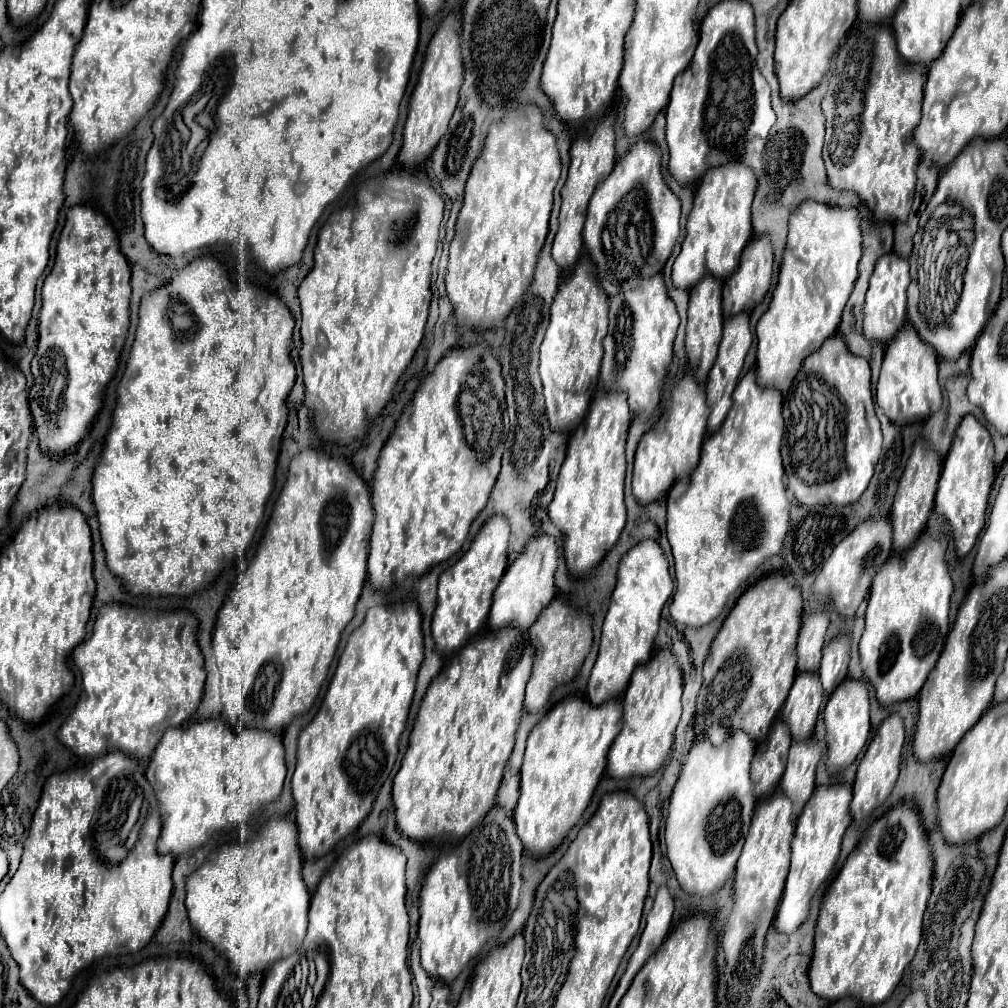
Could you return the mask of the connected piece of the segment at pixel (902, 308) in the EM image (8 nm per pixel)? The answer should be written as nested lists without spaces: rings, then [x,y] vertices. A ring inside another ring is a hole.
[[[890,252],[876,262],[864,304],[864,336],[874,342],[888,342],[906,322],[906,288],[910,284],[908,260]]]

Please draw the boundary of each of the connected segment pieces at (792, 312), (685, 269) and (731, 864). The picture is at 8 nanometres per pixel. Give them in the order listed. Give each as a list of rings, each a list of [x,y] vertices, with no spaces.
[[[806,200],[792,212],[778,286],[756,326],[756,374],[760,386],[774,386],[780,392],[788,392],[804,358],[836,332],[858,278],[860,256],[862,228],[856,208]]]
[[[740,160],[710,168],[702,176],[694,196],[692,212],[686,220],[686,238],[672,268],[674,286],[690,290],[706,274],[724,280],[730,272],[736,270],[740,252],[752,238],[750,204],[756,194],[756,186],[758,180],[754,172]]]
[[[742,732],[742,736],[730,736],[720,746],[712,746],[708,736],[698,734],[688,750],[670,796],[664,826],[666,856],[680,888],[688,894],[708,896],[718,892],[734,874],[756,806],[750,780],[754,748],[756,744]]]

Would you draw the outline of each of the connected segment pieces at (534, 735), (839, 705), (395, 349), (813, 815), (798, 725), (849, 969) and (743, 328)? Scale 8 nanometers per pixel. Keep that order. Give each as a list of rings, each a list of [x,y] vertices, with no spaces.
[[[566,696],[534,726],[526,744],[520,800],[514,810],[516,834],[528,852],[536,856],[550,854],[564,840],[568,830],[578,824],[606,768],[610,744],[620,730],[620,698],[610,698],[602,706],[590,706],[590,702],[582,698]]]
[[[846,678],[842,686],[834,690],[830,696],[826,708],[824,708],[824,724],[828,734],[828,758],[826,768],[830,772],[844,770],[854,762],[858,752],[864,748],[870,736],[870,702],[868,702],[868,690],[866,684],[854,678]]]
[[[398,170],[398,172],[388,172],[383,176],[367,179],[359,188],[357,193],[357,202],[354,206],[347,205],[343,209],[333,213],[326,224],[322,226],[320,234],[318,234],[318,242],[314,248],[314,268],[310,270],[310,274],[302,280],[300,288],[298,288],[298,300],[300,300],[300,308],[302,308],[302,326],[300,326],[300,334],[302,334],[302,350],[300,350],[300,358],[302,358],[302,372],[304,372],[304,390],[306,390],[306,406],[314,412],[316,424],[320,426],[322,436],[326,438],[334,438],[338,442],[350,442],[358,436],[362,436],[370,424],[372,418],[376,418],[382,408],[388,404],[392,390],[398,382],[398,378],[404,374],[406,366],[410,364],[416,348],[420,346],[420,340],[424,336],[424,324],[426,324],[426,316],[428,316],[428,306],[430,306],[430,264],[432,258],[436,254],[436,246],[438,246],[438,228],[442,222],[442,214],[444,214],[444,202],[442,198],[434,192],[430,178],[420,172],[420,170]]]
[[[830,784],[830,786],[816,786],[810,802],[806,802],[802,814],[798,816],[794,840],[792,840],[792,862],[790,872],[786,878],[786,888],[782,894],[782,902],[778,906],[778,914],[774,920],[774,928],[778,932],[790,934],[794,932],[808,916],[810,898],[818,890],[818,886],[830,876],[836,858],[840,854],[842,834],[846,832],[852,816],[850,816],[850,800],[852,800],[852,786],[850,784]]]
[[[798,672],[790,694],[786,698],[786,704],[782,708],[782,718],[790,728],[790,734],[794,740],[810,738],[818,710],[822,704],[822,684],[816,672]]]
[[[912,802],[894,806],[864,832],[854,852],[846,858],[846,864],[828,886],[820,904],[814,956],[808,972],[810,986],[816,996],[824,1000],[852,996],[864,1004],[880,1004],[890,998],[922,940],[922,916],[932,892],[932,868],[932,848],[920,820],[920,812]]]
[[[742,310],[742,314],[736,314],[736,316],[732,316],[724,322],[724,334],[722,334],[718,358],[716,358],[716,362],[710,370],[710,376],[708,376],[706,394],[708,394],[708,404],[712,408],[712,414],[708,418],[708,434],[716,432],[724,424],[724,420],[726,420],[730,408],[732,408],[732,392],[738,384],[740,370],[742,370],[742,364],[744,364],[744,356],[746,356],[750,344],[752,344],[752,332],[750,332],[750,326],[748,326],[748,310]]]

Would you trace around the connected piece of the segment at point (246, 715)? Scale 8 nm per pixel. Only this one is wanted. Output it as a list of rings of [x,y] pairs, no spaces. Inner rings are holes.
[[[306,448],[290,460],[288,478],[274,504],[254,560],[234,580],[230,594],[218,610],[212,648],[220,672],[224,720],[234,730],[256,728],[280,732],[294,716],[312,708],[336,654],[340,634],[354,616],[354,606],[366,580],[372,522],[370,488],[344,458]]]

